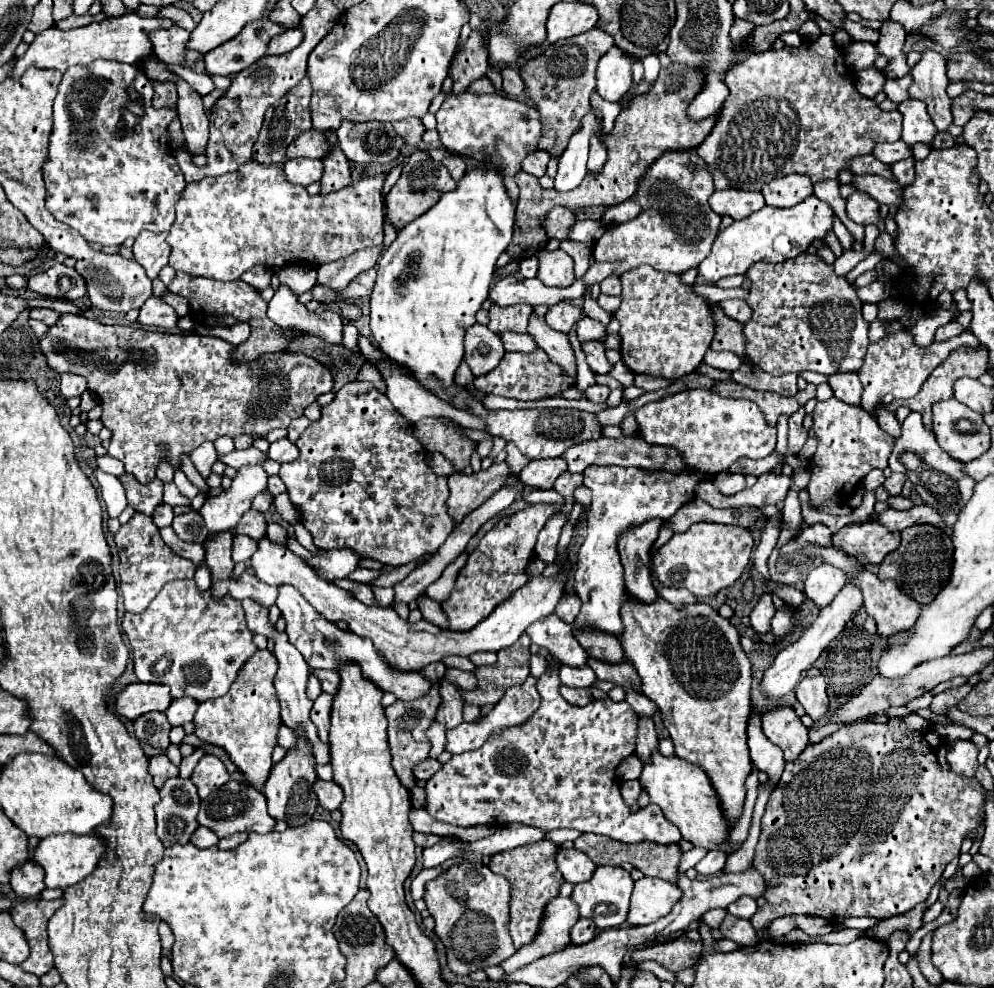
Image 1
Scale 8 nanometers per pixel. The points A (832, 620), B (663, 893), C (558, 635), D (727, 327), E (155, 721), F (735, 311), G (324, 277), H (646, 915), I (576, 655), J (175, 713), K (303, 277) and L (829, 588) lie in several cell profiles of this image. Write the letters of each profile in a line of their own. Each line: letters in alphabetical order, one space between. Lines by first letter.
A
B H
C I
D
E
F
G
J
K
L

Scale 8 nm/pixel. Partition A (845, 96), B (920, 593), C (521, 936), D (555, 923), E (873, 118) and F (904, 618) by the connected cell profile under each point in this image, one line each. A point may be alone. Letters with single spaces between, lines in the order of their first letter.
A E
B
C
D
F

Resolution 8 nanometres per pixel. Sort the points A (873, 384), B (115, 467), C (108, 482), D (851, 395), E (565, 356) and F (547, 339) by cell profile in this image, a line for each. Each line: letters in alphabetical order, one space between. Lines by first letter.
A
B
C
D
E F

